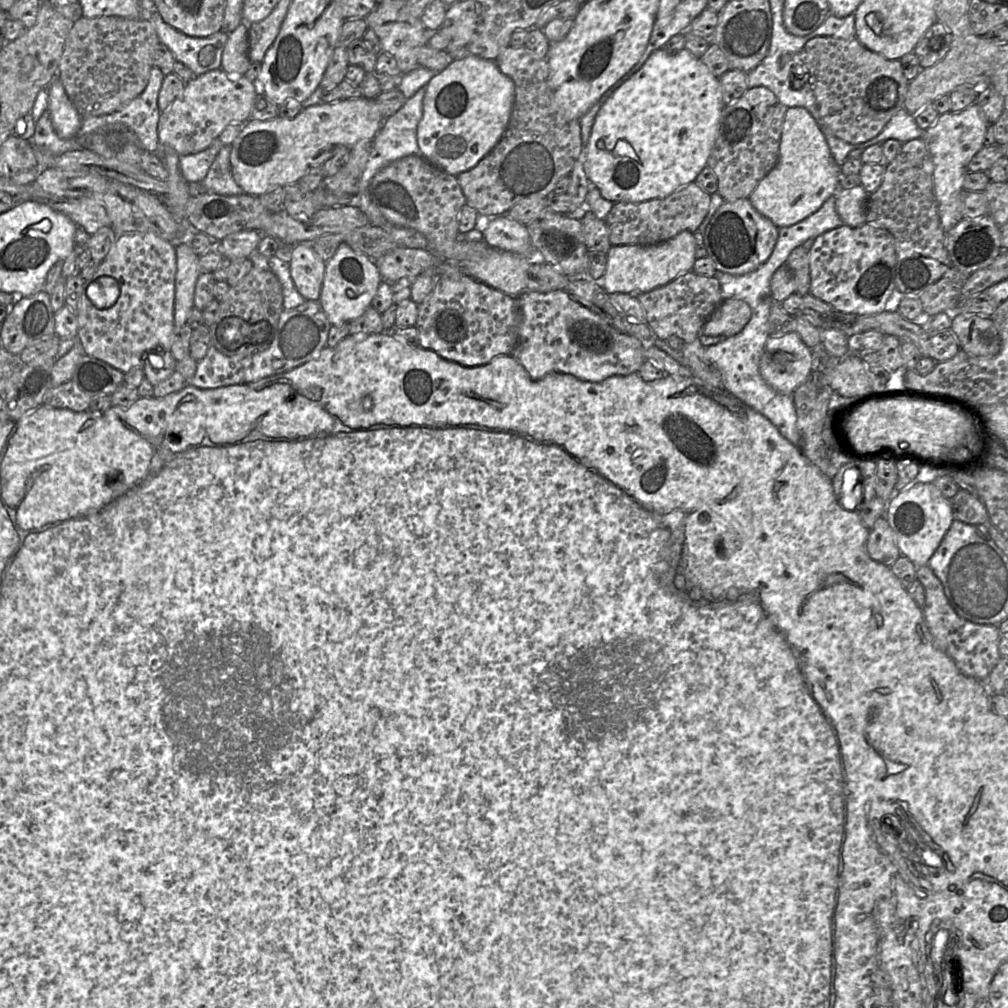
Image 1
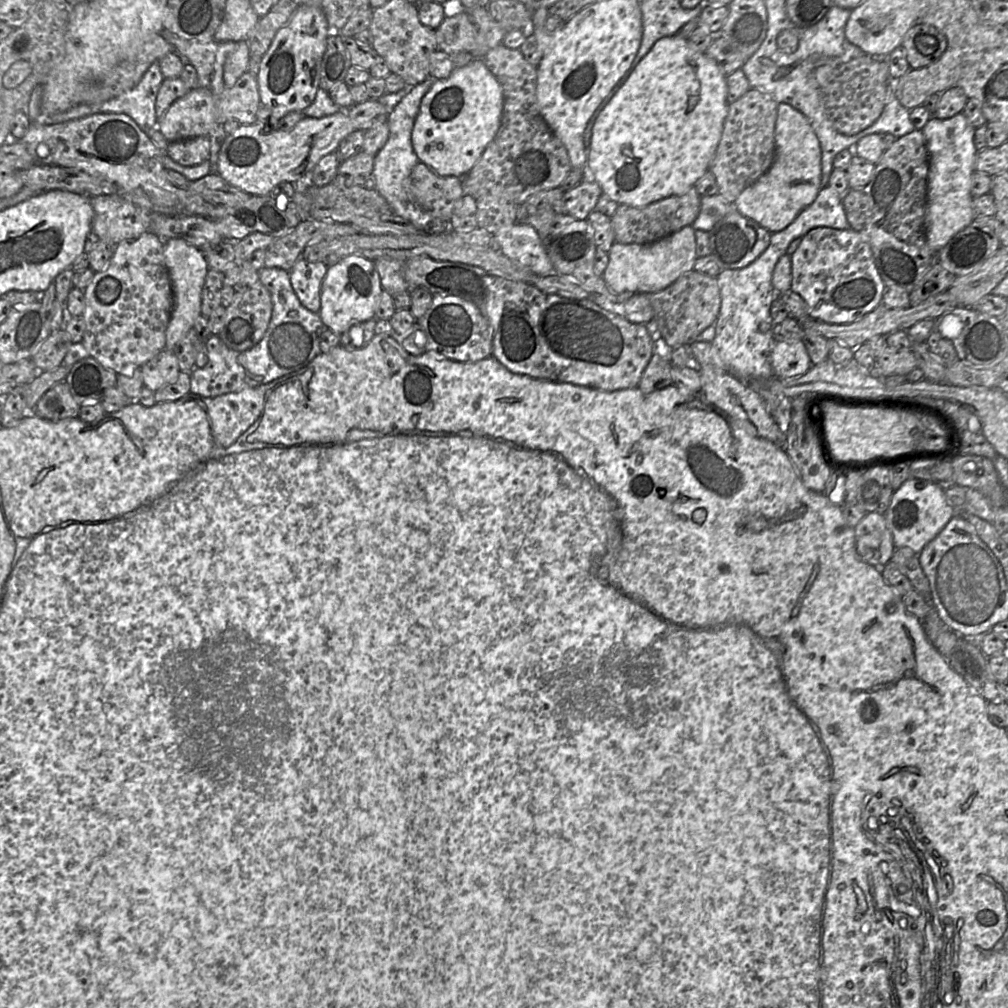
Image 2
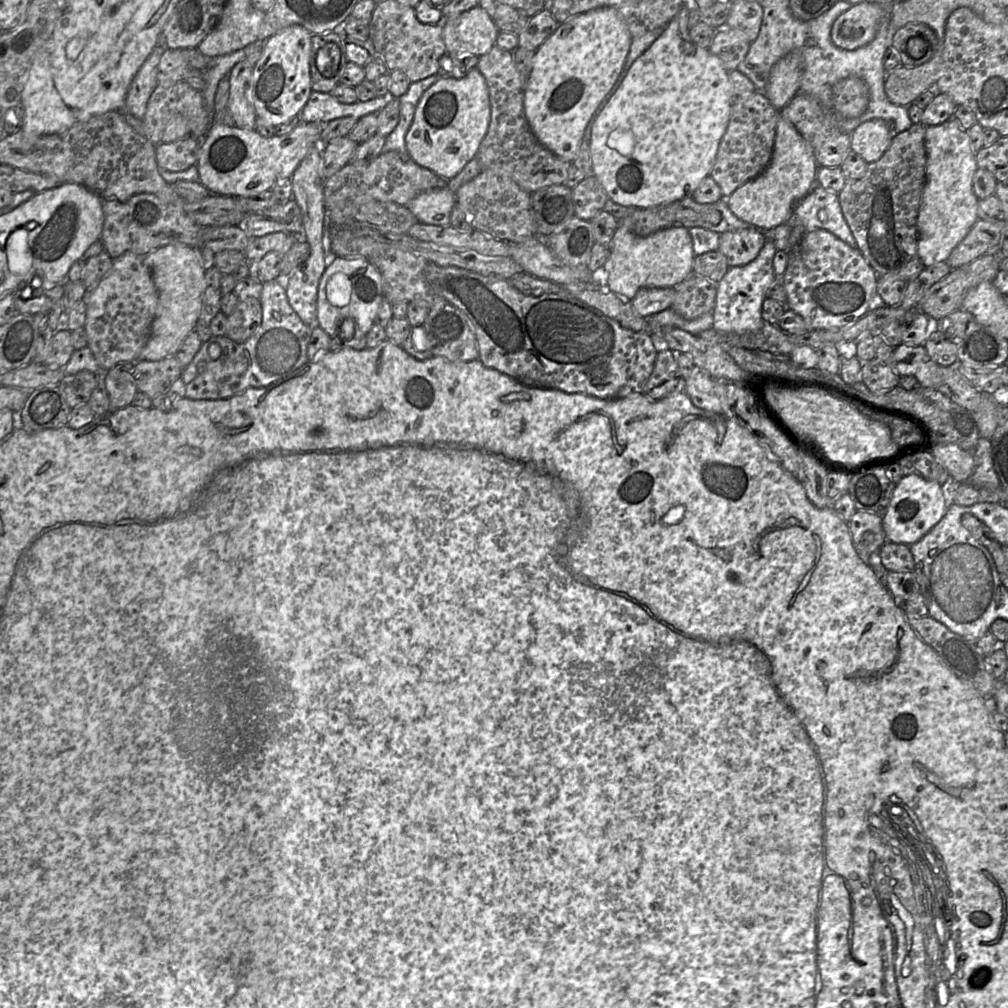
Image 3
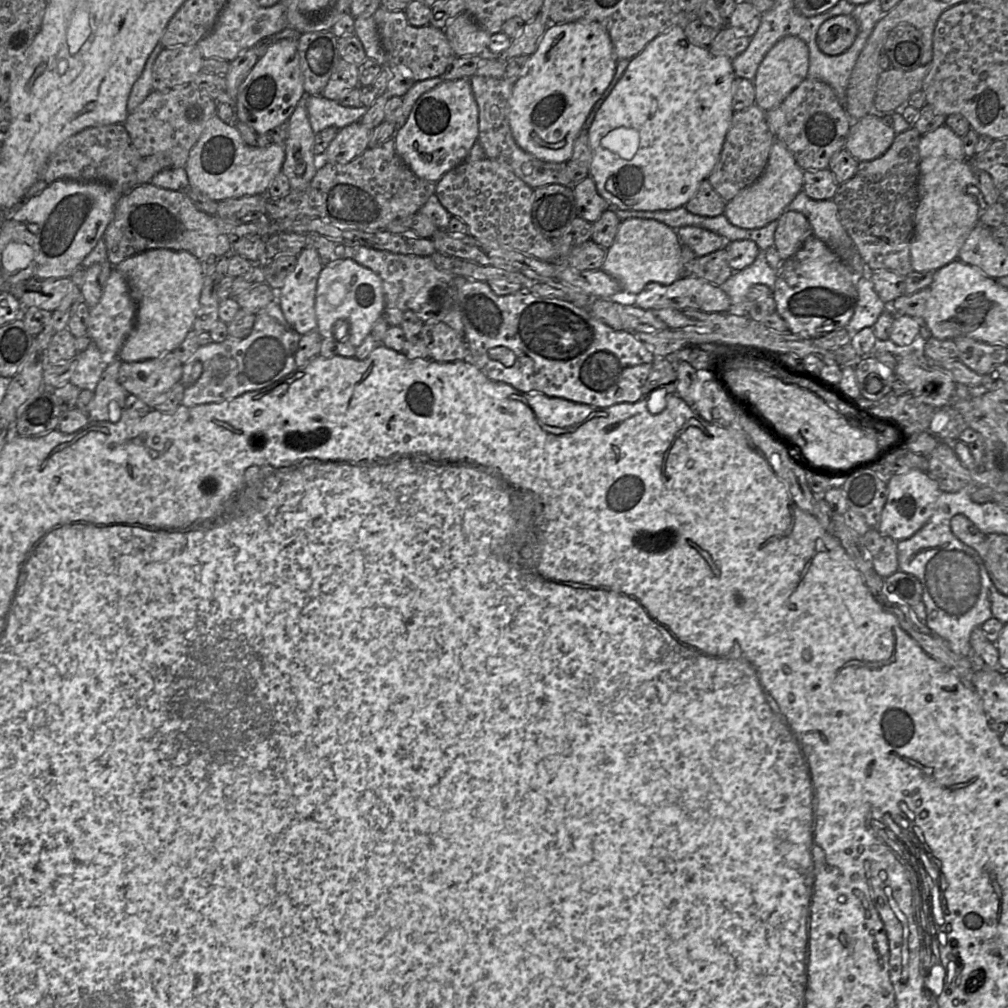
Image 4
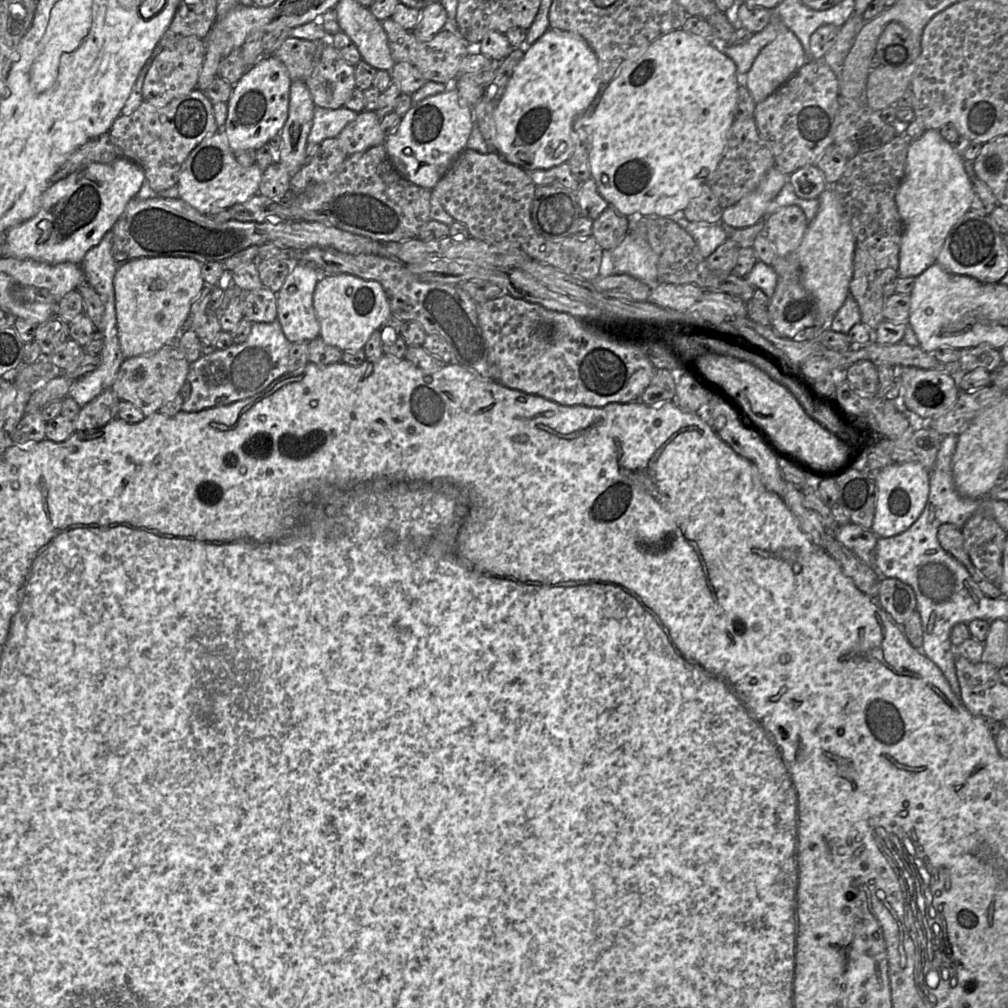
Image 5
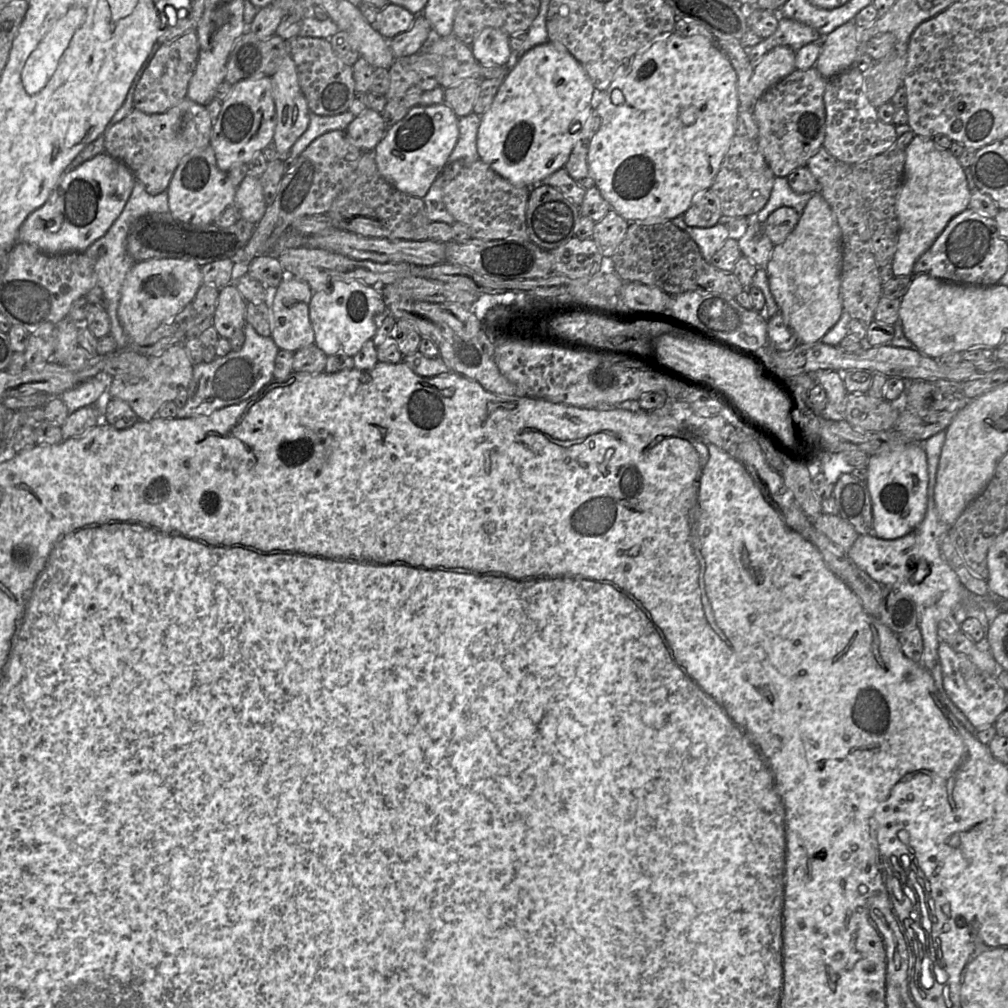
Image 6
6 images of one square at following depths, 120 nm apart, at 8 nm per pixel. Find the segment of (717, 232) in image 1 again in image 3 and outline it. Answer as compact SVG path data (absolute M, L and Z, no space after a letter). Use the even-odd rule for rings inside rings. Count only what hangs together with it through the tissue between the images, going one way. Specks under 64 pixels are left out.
M756 227L726 231L720 234L719 248L731 266L746 265L754 260L767 241Z

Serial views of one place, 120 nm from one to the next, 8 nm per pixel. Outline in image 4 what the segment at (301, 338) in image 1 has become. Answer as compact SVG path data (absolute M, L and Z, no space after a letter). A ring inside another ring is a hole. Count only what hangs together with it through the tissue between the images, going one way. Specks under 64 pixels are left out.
M274 300L256 314L251 333L244 339L228 337L221 343L199 346L191 359L199 360L202 373L197 382L185 389L182 405L222 403L247 392L266 388L293 373L295 352L301 335L286 321L278 300Z

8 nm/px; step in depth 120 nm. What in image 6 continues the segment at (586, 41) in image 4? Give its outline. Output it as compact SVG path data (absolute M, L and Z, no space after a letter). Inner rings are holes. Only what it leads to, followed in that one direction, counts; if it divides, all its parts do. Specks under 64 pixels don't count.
M548 41L530 49L509 70L491 106L481 116L477 134L479 159L518 187L533 187L563 168L580 137L571 124L589 110L595 87L580 63L560 44Z

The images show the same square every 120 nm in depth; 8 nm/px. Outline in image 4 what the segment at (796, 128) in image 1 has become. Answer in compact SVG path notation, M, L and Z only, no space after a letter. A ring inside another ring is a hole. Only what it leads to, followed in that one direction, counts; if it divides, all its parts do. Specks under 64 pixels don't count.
M775 140L763 173L726 203L725 216L733 225L746 229L760 228L777 220L802 190L803 174L804 170L797 164L791 151L784 143Z

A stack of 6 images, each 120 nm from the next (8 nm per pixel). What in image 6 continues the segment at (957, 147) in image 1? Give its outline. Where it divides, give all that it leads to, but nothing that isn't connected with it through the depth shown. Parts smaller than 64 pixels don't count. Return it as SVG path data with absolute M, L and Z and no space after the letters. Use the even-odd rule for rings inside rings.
M915 135L905 151L904 177L896 201L899 234L891 264L896 277L914 276L913 266L915 262L933 245L948 222L969 207L971 196L964 168L960 165L958 158L949 149L938 146L933 138Z

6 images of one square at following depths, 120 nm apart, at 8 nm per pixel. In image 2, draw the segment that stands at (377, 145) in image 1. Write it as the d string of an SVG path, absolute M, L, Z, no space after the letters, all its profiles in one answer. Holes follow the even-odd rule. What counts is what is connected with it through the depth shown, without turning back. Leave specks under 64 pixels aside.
M428 78L411 87L407 95L389 112L387 116L389 138L374 156L372 179L373 188L385 198L395 215L406 219L419 231L425 230L427 233L442 234L449 231L450 222L434 218L431 214L425 214L427 212L419 207L411 193L411 172L419 162L413 150L411 135L421 100L433 82L433 79Z

